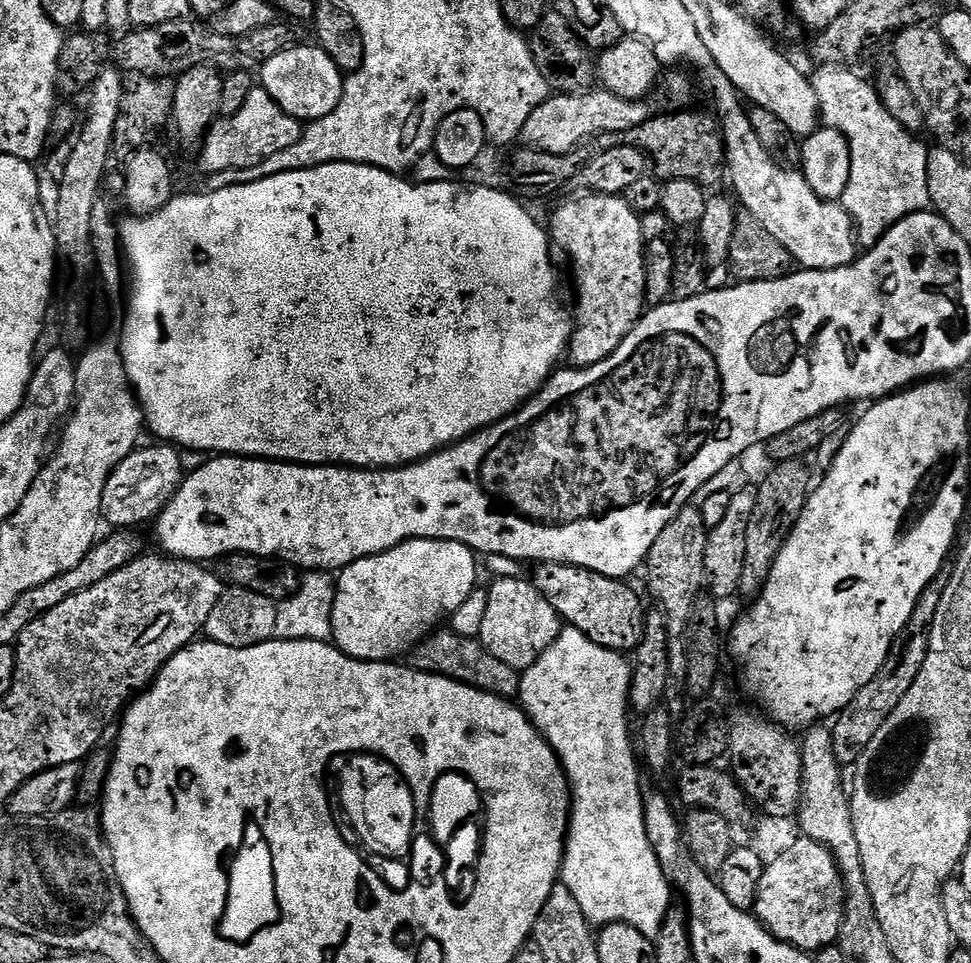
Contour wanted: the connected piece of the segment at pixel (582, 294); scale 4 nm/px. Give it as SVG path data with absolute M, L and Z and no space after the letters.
M597 192L579 194L564 200L556 208L550 224L550 236L568 251L572 259L572 276L576 279L576 308L574 307L574 331L568 346L567 359L577 368L588 368L614 354L614 350L634 330L646 311L648 294L648 264L644 231L640 216L628 205L623 195L607 196Z

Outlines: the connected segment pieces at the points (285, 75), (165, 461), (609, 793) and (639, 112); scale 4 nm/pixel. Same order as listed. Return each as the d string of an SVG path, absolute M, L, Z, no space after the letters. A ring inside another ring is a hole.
M307 42L299 46L289 46L282 54L274 54L258 70L259 83L266 89L284 110L301 122L321 120L339 107L344 97L345 73L327 47L311 48Z
M157 443L157 448L137 447L122 463L115 468L106 482L102 513L116 530L132 530L136 524L155 521L180 488L180 482L186 473L180 461L180 452L167 443Z
M571 626L561 627L558 638L541 654L538 662L534 662L534 666L523 669L520 677L518 700L524 711L527 712L528 717L532 719L532 724L539 729L545 740L556 752L556 756L560 759L560 764L564 767L564 772L568 775L568 783L572 785L572 819L568 829L568 843L564 849L562 883L574 894L574 898L578 898L578 904L582 906L582 912L586 914L589 924L593 926L630 924L642 934L646 934L646 938L655 941L656 935L660 933L660 927L664 924L669 907L673 903L673 889L670 887L670 881L664 875L662 866L658 862L658 854L654 854L654 846L650 844L650 838L646 832L646 818L644 817L645 793L640 792L640 768L636 765L638 752L635 747L632 749L632 740L628 737L628 716L630 717L628 691L632 688L632 668L629 661L627 664L624 660L627 659L621 653L609 648L603 648L598 642L594 642L586 634L582 634L582 630Z
M596 90L549 95L547 100L536 107L534 114L526 118L523 143L550 154L566 154L577 151L581 147L580 143L591 136L600 136L603 132L628 132L631 128L633 131L647 122L650 109L643 104L643 99L627 100L625 96L615 96L607 90L592 91Z

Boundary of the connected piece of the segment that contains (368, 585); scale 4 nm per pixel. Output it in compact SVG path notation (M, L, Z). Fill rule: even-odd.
M408 540L404 544L399 544L396 548L386 550L377 556L367 556L358 562L349 564L347 568L339 573L336 580L336 597L334 598L334 610L332 611L332 640L340 651L352 656L355 660L379 660L381 662L391 661L393 658L400 658L403 652L411 653L416 645L423 644L433 632L441 627L440 624L447 621L470 598L472 592L477 591L476 584L476 560L477 553L465 544L460 544L456 540Z

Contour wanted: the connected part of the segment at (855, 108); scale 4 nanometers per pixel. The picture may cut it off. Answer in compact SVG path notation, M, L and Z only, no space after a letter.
M826 64L817 67L816 76L811 77L816 97L820 103L820 120L823 127L837 128L848 137L849 141L857 142L864 136L864 156L868 161L864 164L864 172L854 170L850 174L850 182L846 186L842 203L844 209L852 216L852 223L861 241L875 242L881 240L899 220L925 211L932 204L930 198L930 182L928 181L929 145L924 145L909 129L896 121L894 114L886 110L881 102L876 85L871 79L859 76L855 67L843 64Z

